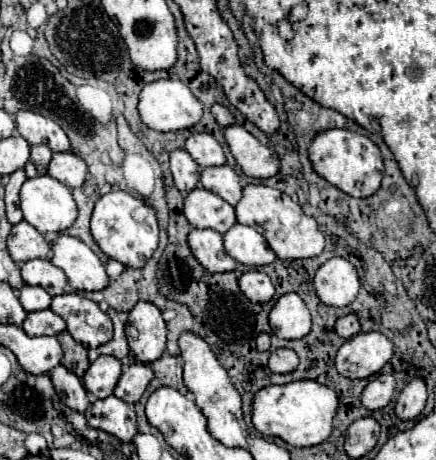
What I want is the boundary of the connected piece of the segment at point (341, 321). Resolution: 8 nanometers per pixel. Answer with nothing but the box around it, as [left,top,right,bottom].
[336,312,360,340]

